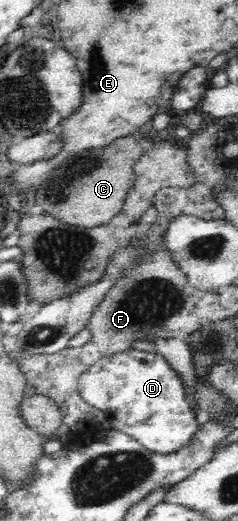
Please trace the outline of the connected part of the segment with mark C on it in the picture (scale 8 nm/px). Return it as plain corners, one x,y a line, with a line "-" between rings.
127,135
103,148
78,153
57,166
37,190
37,204
45,214
71,226
95,228
122,212
129,190
136,186
136,163
144,156
138,136

